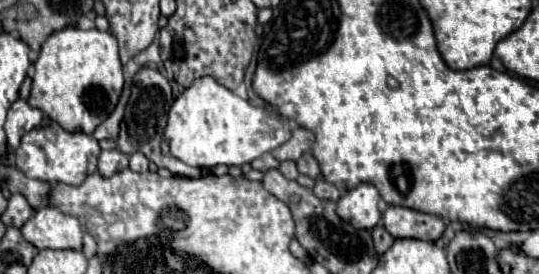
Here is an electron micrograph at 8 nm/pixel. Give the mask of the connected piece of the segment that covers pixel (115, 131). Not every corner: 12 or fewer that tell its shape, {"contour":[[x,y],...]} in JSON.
{"contour":[[130,80],[114,111],[96,130],[94,138],[116,138],[130,98]]}

